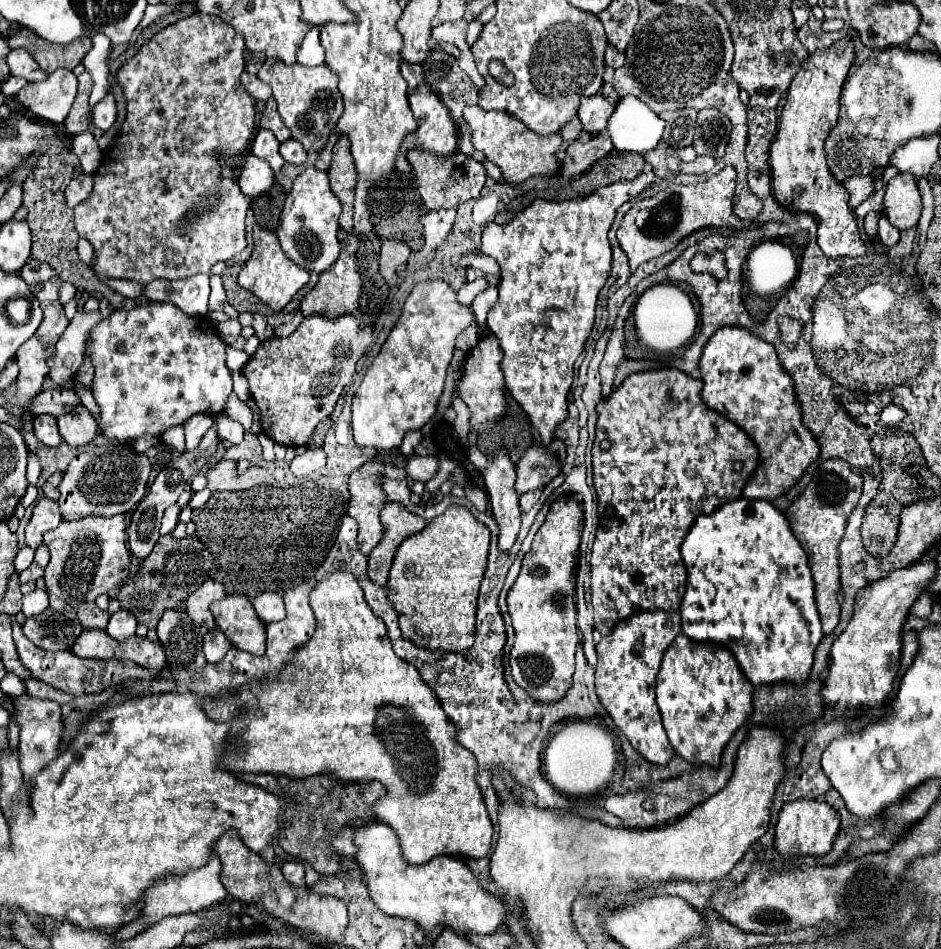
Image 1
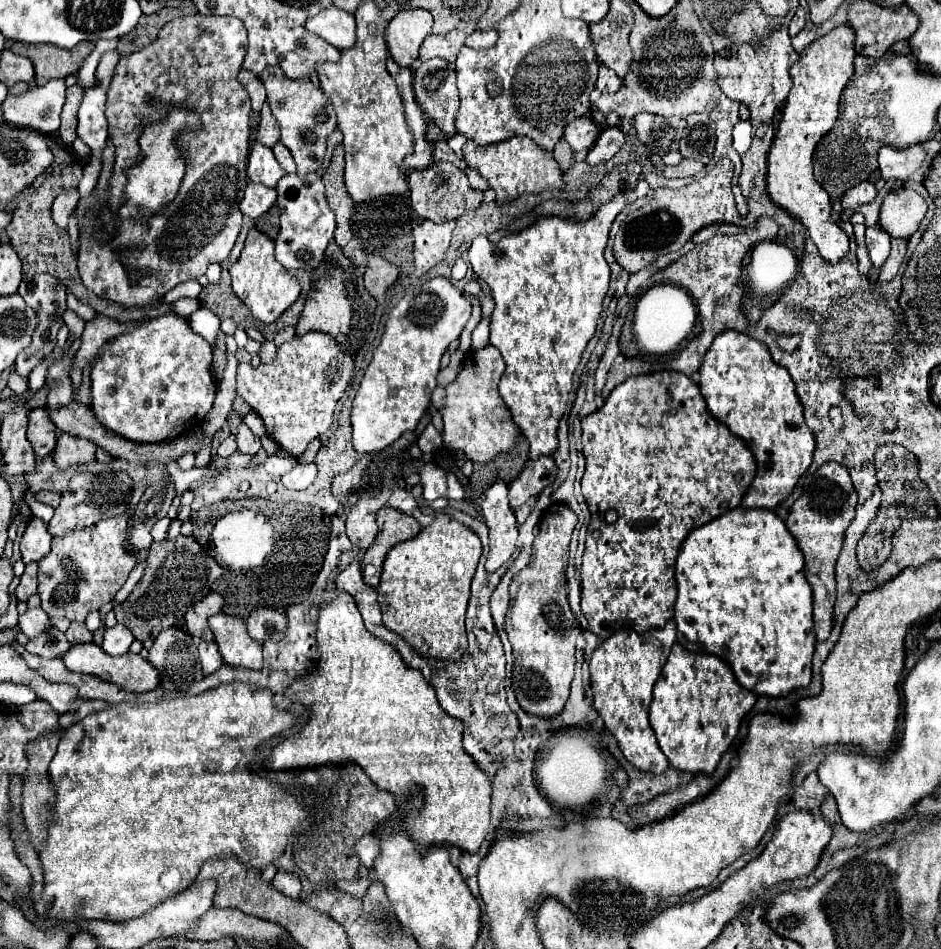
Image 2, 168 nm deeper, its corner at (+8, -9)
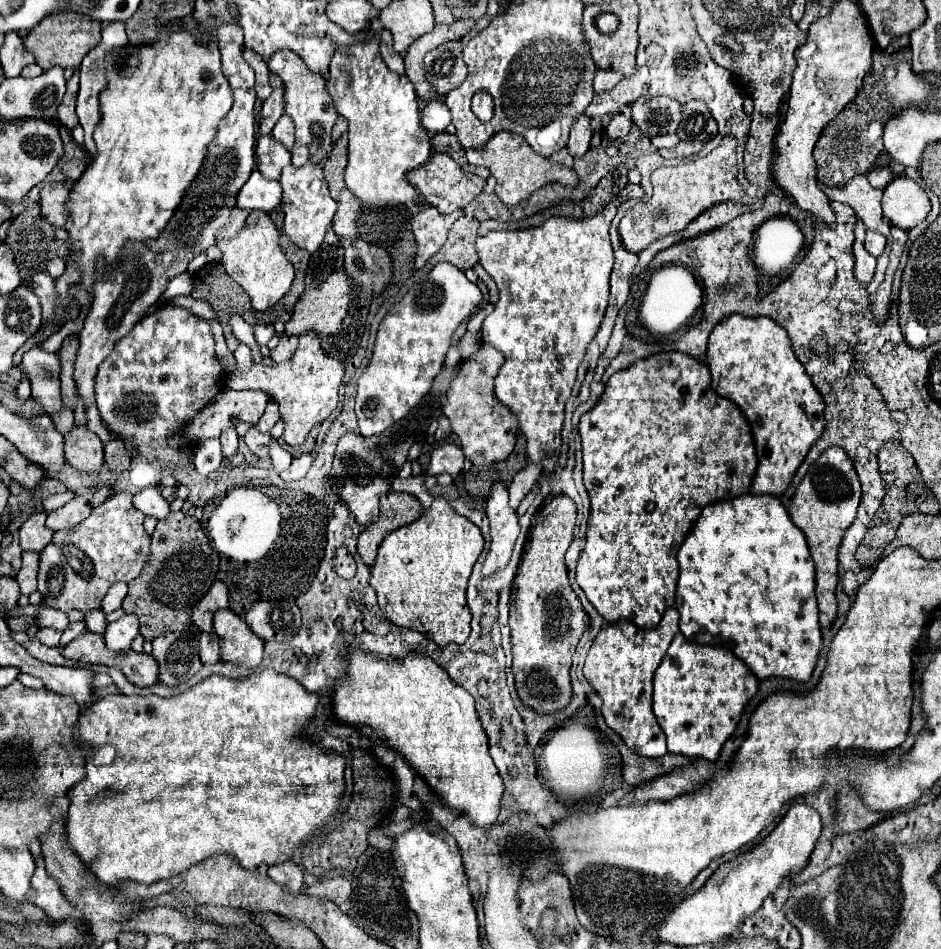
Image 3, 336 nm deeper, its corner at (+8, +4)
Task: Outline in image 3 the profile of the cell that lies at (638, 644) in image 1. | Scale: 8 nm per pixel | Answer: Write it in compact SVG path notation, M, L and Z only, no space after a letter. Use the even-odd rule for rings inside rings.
M669 608L663 614L663 620L657 628L639 628L629 620L619 620L615 624L603 626L597 638L593 640L583 674L595 692L603 700L603 718L609 728L613 728L627 748L637 752L639 756L659 758L667 752L665 734L657 724L653 714L653 674L661 664L673 636L679 632L679 612L677 608Z

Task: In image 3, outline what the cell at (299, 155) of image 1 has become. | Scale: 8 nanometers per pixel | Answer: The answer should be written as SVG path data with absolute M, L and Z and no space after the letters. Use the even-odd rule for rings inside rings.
M281 116L279 118L279 122L275 124L275 128L273 128L273 132L271 132L271 136L275 138L275 140L279 140L281 144L285 144L289 150L293 148L293 144L295 144L295 138L293 138L293 124L291 124L291 118L289 116Z

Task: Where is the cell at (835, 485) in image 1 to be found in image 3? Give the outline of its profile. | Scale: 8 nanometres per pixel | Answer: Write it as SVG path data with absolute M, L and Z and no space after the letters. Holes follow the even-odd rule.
M831 446L827 448L807 470L805 478L795 490L795 496L789 504L789 516L797 528L807 538L811 558L817 568L817 602L819 602L819 622L821 628L831 626L831 622L837 616L837 600L835 600L835 588L839 582L837 574L837 550L843 532L851 526L853 514L857 514L859 504L859 480L857 472L853 468L851 458L845 454L843 448Z

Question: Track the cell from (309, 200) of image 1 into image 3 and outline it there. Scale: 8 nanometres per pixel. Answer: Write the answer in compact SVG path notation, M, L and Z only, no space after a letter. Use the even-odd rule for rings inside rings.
M289 164L287 168L283 168L279 184L283 188L283 204L281 204L285 212L283 232L295 246L305 248L307 252L315 252L321 246L323 236L331 226L331 220L337 210L337 202L329 196L327 182L323 178L323 168L319 164L305 164L301 168Z

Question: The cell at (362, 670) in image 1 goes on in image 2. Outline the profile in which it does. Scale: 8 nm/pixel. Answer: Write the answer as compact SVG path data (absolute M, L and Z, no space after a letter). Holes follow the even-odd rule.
M339 593L339 597L335 601L331 601L329 605L321 607L321 613L319 613L319 621L317 621L317 643L319 643L319 661L313 665L313 669L307 673L307 677L299 677L295 681L295 685L291 685L291 689L285 693L291 701L301 701L305 707L311 709L311 719L305 723L305 727L285 739L283 743L279 743L273 751L271 751L271 757L269 757L269 767L273 771L281 771L281 769L295 769L295 767L317 767L317 765L325 765L325 763L345 763L345 761L353 761L357 763L369 777L371 781L375 781L375 785L379 789L385 789L389 793L395 795L395 801L397 801L397 817L403 821L409 837L417 843L417 847L421 851L429 849L431 845L455 845L463 851L469 851L469 853L477 853L483 839L487 837L489 833L489 823L491 823L491 779L485 771L481 771L477 767L477 763L473 761L471 755L465 753L463 749L463 723L459 719L451 719L443 707L439 705L437 701L437 695L435 695L435 689L427 683L427 679L423 675L419 675L417 669L411 669L403 663L403 659L399 657L399 653L385 641L377 641L363 625L363 619L361 619L361 613L355 605L355 599L349 595L349 593Z

